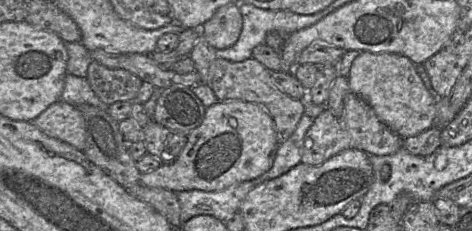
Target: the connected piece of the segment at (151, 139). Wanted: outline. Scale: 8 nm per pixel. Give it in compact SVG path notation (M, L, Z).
M150 121L142 132L147 153L161 164L173 163L187 142L187 136L154 121Z

